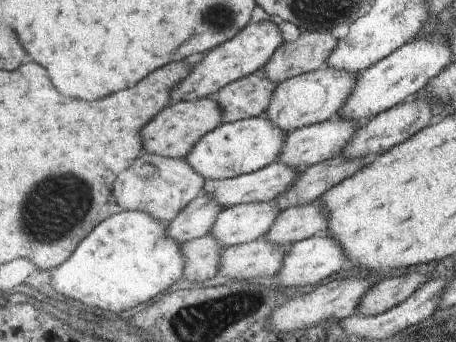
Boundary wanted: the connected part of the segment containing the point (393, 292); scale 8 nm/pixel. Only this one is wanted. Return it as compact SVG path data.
M418 271L384 278L366 292L366 296L358 304L355 314L363 316L383 314L386 310L404 302L428 280L428 274L420 274Z

